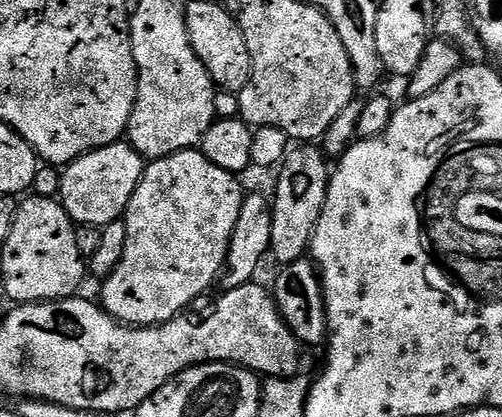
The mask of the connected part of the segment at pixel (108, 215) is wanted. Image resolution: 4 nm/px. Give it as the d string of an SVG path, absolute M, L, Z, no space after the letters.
M119 142L97 148L65 165L60 203L75 225L105 226L126 215L126 207L144 171L143 157L129 143Z

